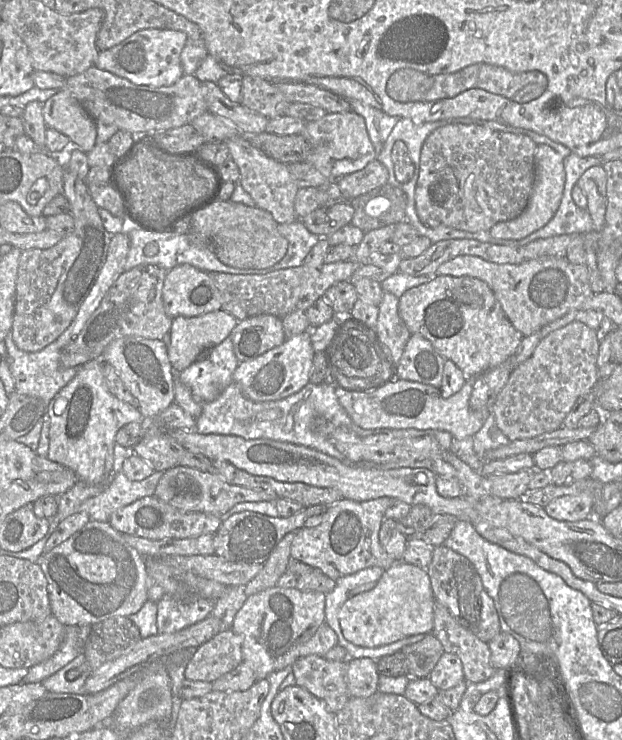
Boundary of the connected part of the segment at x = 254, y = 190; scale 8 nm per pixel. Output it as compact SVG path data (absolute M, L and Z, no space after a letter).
M243 134L233 136L223 142L226 142L230 157L240 170L239 184L251 196L256 206L268 211L279 224L298 220L294 202L299 187L288 169L288 164L278 162L269 157L254 147L248 137Z

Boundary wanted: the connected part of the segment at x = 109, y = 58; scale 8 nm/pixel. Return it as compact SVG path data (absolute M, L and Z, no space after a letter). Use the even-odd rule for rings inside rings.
M146 28L139 30L119 44L98 52L95 66L128 79L137 85L170 86L183 76L180 60L187 35L180 30Z

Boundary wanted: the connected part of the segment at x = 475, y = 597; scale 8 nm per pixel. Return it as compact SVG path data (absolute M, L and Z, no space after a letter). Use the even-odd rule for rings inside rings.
M445 545L432 549L432 561L426 569L435 600L445 606L453 618L485 643L501 632L499 617L493 599L485 590L474 565L463 555Z

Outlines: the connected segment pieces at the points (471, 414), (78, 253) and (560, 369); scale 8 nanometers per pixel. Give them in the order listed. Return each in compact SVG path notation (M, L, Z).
M395 378L379 389L369 392L343 391L338 388L338 399L352 421L364 429L437 429L449 432L453 438L463 439L473 437L491 413L490 410L470 408L469 400L474 379L467 378L460 391L449 398L444 398L437 387Z
M64 166L62 194L70 204L73 231L48 249L22 251L18 261L16 299L10 334L25 352L37 352L54 342L72 323L104 266L112 235L107 232L98 206L85 180Z
M576 320L557 329L536 346L533 354L512 369L491 412L497 427L510 440L533 438L562 426L576 401L594 391L599 382L596 330Z

